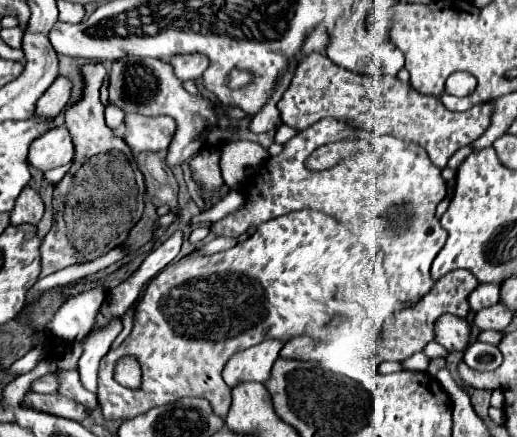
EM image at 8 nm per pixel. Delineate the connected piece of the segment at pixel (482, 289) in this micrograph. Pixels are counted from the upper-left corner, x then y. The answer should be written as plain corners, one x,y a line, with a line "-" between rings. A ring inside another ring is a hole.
479,284
471,294
469,294
469,308
471,312
479,312
487,306
493,306
499,302
499,286
493,284

